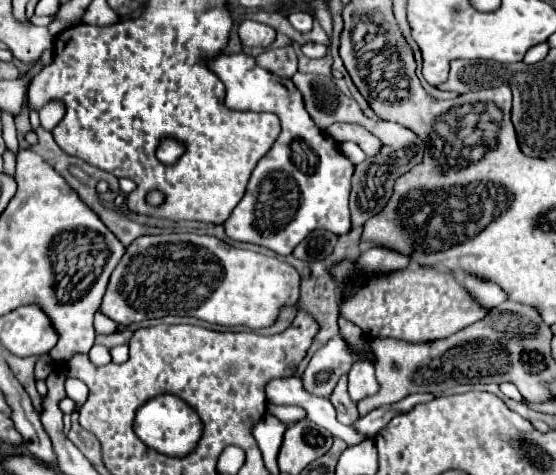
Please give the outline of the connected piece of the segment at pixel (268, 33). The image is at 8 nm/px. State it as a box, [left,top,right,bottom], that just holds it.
[240,20,276,46]

